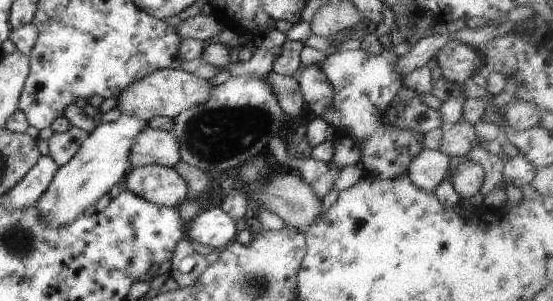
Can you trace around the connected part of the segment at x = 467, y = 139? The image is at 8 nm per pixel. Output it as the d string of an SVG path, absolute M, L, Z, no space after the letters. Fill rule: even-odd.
M462 118L443 131L442 144L438 148L449 157L462 156L478 144L476 128Z

